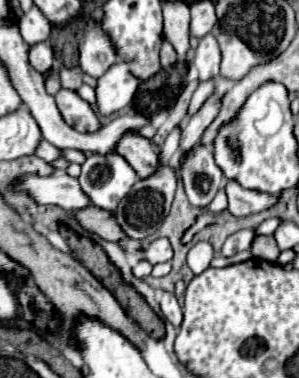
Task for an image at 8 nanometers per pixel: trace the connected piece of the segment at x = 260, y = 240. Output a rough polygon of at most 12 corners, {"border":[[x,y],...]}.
{"border":[[258,236],[250,250],[266,262],[278,260],[274,236]]}

